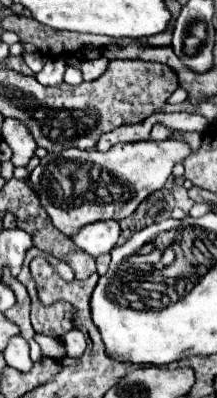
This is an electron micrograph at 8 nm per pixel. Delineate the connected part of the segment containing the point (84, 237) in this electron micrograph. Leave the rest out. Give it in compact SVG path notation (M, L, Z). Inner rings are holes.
M99 221L85 225L73 239L73 243L79 249L85 249L93 257L99 257L101 253L109 253L119 239L119 223L117 221Z

